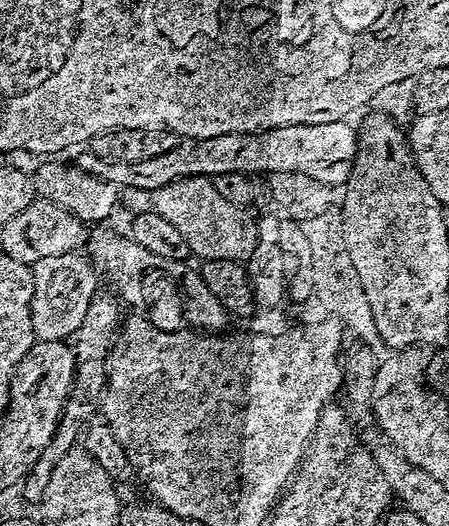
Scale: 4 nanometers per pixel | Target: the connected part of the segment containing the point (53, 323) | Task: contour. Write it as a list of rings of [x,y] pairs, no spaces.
[[[63,253],[63,257],[43,257],[43,261],[35,261],[31,264],[33,273],[33,296],[31,297],[31,325],[33,326],[33,333],[37,339],[43,341],[59,341],[60,339],[68,340],[79,329],[79,325],[83,325],[83,317],[87,314],[87,305],[91,305],[93,296],[98,294],[99,276],[94,269],[93,264],[89,262],[88,258],[81,253]]]

